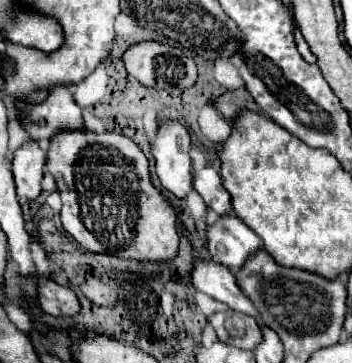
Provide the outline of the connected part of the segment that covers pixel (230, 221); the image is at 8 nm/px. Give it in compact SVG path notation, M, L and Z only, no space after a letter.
M235 215L223 217L215 227L209 227L207 239L213 261L229 267L233 273L239 273L245 261L263 249L261 239Z

